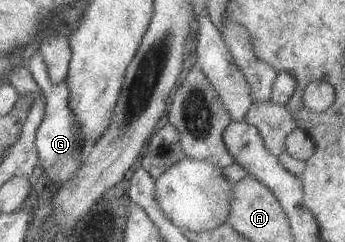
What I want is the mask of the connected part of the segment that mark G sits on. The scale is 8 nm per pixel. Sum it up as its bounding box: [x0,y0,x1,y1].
[26,52,83,185]

